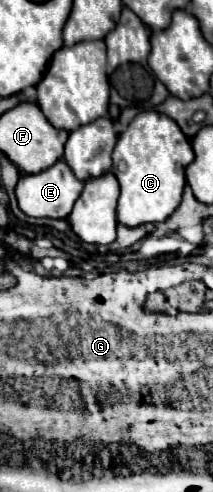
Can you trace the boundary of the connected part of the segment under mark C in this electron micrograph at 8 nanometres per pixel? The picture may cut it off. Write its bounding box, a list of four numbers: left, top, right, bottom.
[113,112,193,228]

